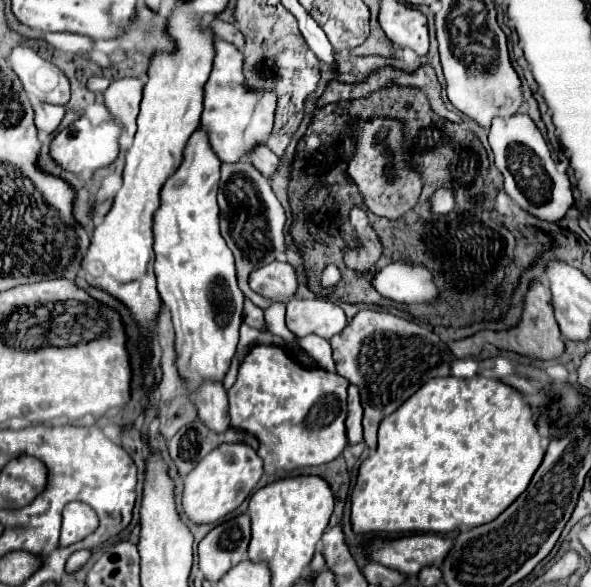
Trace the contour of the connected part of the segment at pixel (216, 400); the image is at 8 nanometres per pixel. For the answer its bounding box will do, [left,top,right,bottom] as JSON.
[195,382,229,432]

